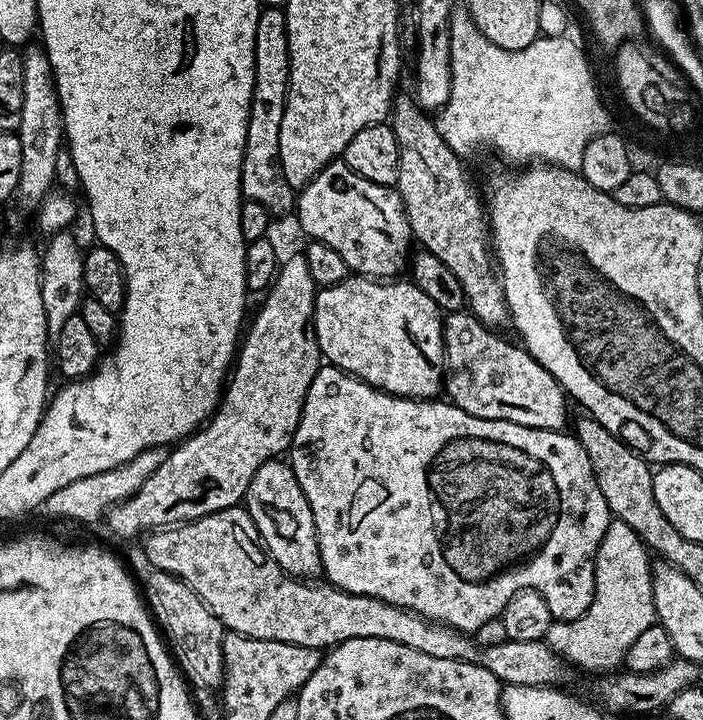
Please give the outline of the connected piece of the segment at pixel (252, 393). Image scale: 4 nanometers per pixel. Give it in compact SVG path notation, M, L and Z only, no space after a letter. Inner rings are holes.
M296 254L277 267L272 287L261 299L265 300L243 333L234 367L227 377L216 411L203 427L179 441L167 453L162 466L158 466L158 470L146 479L137 493L113 505L106 520L118 535L136 536L139 532L148 534L153 530L188 524L206 514L221 512L223 508L237 507L247 497L250 482L254 474L258 474L258 466L267 460L283 457L291 449L294 430L298 430L302 406L306 402L306 390L310 390L310 382L314 382L314 374L318 374L322 366L314 330L317 291L318 286L314 278L310 278L310 266L306 266L304 255Z

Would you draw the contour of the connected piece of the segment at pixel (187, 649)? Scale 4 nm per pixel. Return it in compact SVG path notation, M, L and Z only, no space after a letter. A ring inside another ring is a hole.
M149 571L149 576L142 580L142 596L146 607L179 671L192 678L195 687L208 687L216 690L224 682L224 655L222 642L225 627L212 611L176 576L168 572Z

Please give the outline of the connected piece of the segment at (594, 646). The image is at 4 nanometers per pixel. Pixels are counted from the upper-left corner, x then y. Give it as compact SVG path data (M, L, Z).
M613 519L608 525L606 534L596 551L596 597L592 605L576 620L553 623L546 637L547 644L556 651L557 656L563 656L569 665L581 664L591 674L608 674L619 669L625 663L628 647L650 625L657 623L656 611L652 605L652 564L649 549L626 526L626 522Z

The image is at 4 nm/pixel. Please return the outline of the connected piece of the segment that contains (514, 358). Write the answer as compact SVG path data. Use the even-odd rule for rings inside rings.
M468 310L447 313L443 317L443 322L442 388L451 403L466 410L466 414L474 414L474 418L505 420L514 422L518 426L530 426L551 432L565 427L570 402L564 389L523 346L516 342L511 344L510 341L503 340L499 331L489 328Z

